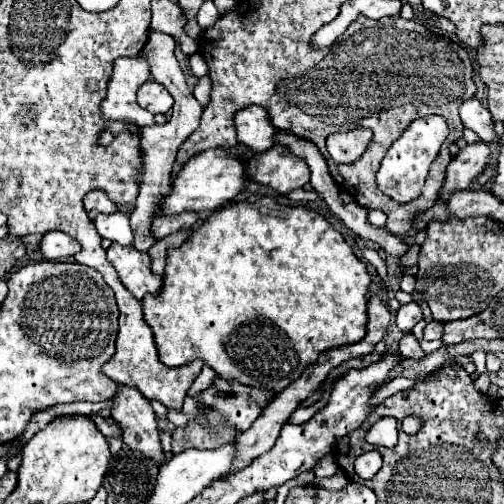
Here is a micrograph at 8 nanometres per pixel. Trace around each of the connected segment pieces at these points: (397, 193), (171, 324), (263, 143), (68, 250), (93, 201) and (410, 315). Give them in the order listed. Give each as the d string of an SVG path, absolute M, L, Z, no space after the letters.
M427 115L423 119L415 119L385 153L385 157L381 161L381 169L377 173L379 189L399 203L407 203L407 201L415 199L421 193L429 165L437 157L439 147L445 141L445 137L447 137L447 123L443 117Z
M263 197L261 207L245 207L245 201L233 201L215 213L207 217L191 235L189 239L181 245L175 247L167 253L167 267L163 275L163 287L155 295L145 295L143 303L143 315L147 325L153 331L155 345L159 351L159 359L167 367L179 367L185 363L191 363L195 359L203 359L217 375L221 375L227 381L239 381L251 387L263 387L269 391L283 391L289 383L301 377L303 369L309 367L311 363L317 361L319 353L341 347L347 343L357 343L365 335L365 325L367 325L367 301L369 293L367 287L371 283L371 277L367 273L367 267L355 257L353 249L347 245L343 235L317 211L307 209L303 205L287 207L277 203L273 197Z
M259 105L245 107L235 113L233 121L239 143L251 147L253 151L265 151L273 145L273 133L277 129L271 125L267 111L263 107Z
M49 231L49 233L45 233L41 237L39 249L41 249L41 255L45 259L49 259L49 261L61 261L61 259L67 259L67 257L73 257L81 247L67 233Z
M89 191L85 195L85 211L91 219L95 219L97 213L115 213L117 205L111 203L111 199L107 199L105 191Z
M411 301L407 305L401 305L401 309L397 311L397 327L403 333L409 333L415 327L415 323L419 323L421 319L423 319L423 313L421 313L421 309L415 301Z

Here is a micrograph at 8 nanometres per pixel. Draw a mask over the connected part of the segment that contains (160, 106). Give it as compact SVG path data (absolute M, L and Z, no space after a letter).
M145 81L139 91L137 91L137 101L143 109L151 111L151 113L167 113L173 107L173 97L169 95L169 91L155 83L155 81Z

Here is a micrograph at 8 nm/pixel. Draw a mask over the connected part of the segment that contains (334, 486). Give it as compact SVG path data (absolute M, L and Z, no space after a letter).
M337 471L333 477L327 477L327 479L315 479L315 485L327 491L341 491L347 483L349 483L349 477L343 471Z

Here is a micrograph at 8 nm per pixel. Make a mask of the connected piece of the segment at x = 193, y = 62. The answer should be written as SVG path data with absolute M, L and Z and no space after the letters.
M191 55L189 57L189 65L191 65L193 75L197 75L197 77L205 77L207 75L207 63L205 63L205 59L201 55Z

